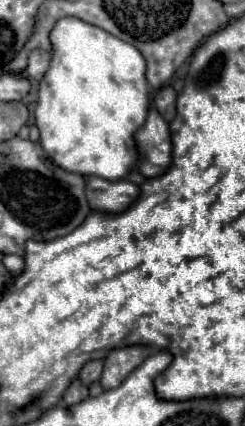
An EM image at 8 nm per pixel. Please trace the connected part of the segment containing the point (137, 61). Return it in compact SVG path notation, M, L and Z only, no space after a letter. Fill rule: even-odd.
M63 17L57 21L57 25L51 31L51 43L53 43L53 59L51 65L45 73L45 77L41 79L39 85L39 101L37 101L37 109L35 109L35 121L41 133L41 147L45 149L45 153L53 159L55 165L59 165L61 169L69 171L69 173L79 173L79 175L97 175L103 177L107 181L119 181L123 177L127 177L129 171L133 171L133 165L137 165L137 143L133 141L133 133L145 123L147 111L149 111L149 85L145 79L145 57L141 57L139 49L113 37L111 33L105 33L101 27L89 25L77 17Z

